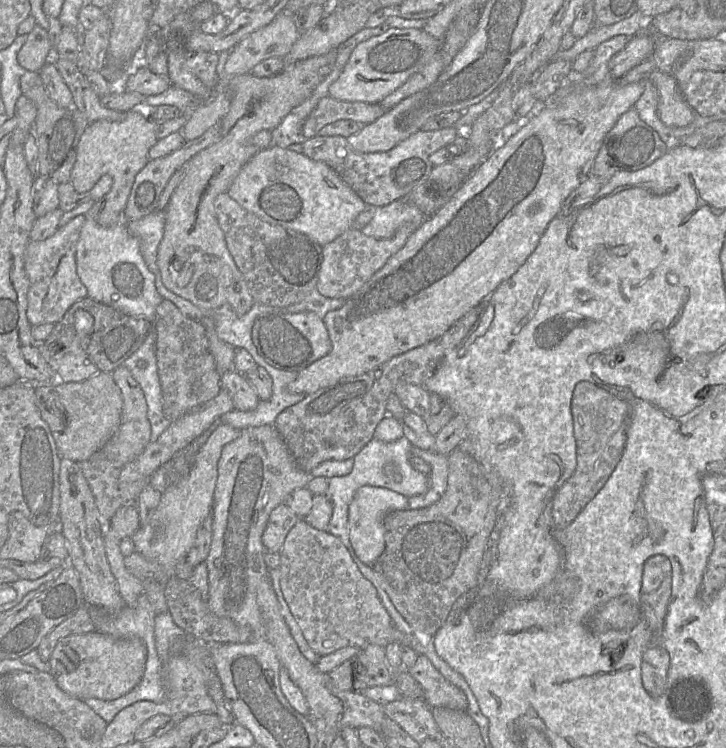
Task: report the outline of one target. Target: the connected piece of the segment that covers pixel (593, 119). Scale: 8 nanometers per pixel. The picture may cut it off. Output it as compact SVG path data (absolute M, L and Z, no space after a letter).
M617 35L597 46L594 49L594 56L590 61L589 66L583 72L575 73L571 70L567 80L549 98L549 100L544 104L540 104L534 114L508 134L505 140L502 141L490 156L472 173L451 199L433 216L427 217L426 220L408 237L405 245L390 257L381 269L374 273L373 276L356 293L347 298L342 307L329 311L325 315L322 320L327 328L332 344L331 351L301 370L298 373L297 378L288 385L289 392L303 393L306 395L312 394L320 389L335 384L341 378L358 376L373 370L396 355L422 346L440 337L468 311L476 308L484 297L492 293L501 283L511 278L511 276L533 253L549 222L558 214L566 198L589 174L591 174L594 160L606 134L613 128L616 121L623 113L635 106L636 102L640 99L645 90L645 80L622 85L618 82L618 79L614 79L612 77L609 71L608 64L610 59L622 50L630 39L631 37L627 35Z

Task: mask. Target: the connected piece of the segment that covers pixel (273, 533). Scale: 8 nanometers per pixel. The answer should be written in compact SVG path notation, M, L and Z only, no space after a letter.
M285 504L274 508L262 535L262 542L266 550L279 554L288 532L299 520L297 514Z

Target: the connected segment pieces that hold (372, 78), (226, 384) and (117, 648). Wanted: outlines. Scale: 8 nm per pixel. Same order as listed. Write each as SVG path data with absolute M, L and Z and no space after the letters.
M390 28L359 43L339 78L330 85L328 96L342 101L380 103L420 70L441 48L442 40L420 28Z
M227 371L220 376L221 391L229 394L234 410L251 411L257 408L260 399L245 376L236 371Z
M97 631L74 634L60 639L48 660L49 672L65 693L86 700L115 700L130 692L141 681L147 659L144 642L139 638L113 638Z

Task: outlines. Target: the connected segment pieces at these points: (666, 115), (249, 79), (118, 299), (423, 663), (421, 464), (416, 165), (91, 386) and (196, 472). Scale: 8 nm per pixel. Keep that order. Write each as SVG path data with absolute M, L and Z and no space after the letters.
M658 69L648 78L658 92L657 113L661 121L669 127L684 127L694 120L693 109L685 100L676 78Z
M333 49L326 54L297 61L273 77L257 77L248 73L229 78L230 109L220 122L220 139L185 164L184 177L166 209L157 266L169 291L203 311L229 305L242 316L251 310L255 301L227 248L214 201L219 194L227 193L243 166L261 150L251 143L252 137L262 130L272 131L278 127L293 108L308 99L332 71L336 58L337 51Z
M86 219L76 248L77 274L88 291L88 297L126 315L150 322L157 306L163 301L155 286L155 276L141 254L139 241L130 234L127 222L103 227Z
M419 655L415 664L406 670L423 688L424 700L431 708L445 707L466 712L468 701L464 692L449 682L428 657Z
M412 445L412 465L428 476L429 486L425 493L408 498L409 507L420 509L435 504L447 488L448 456Z
M453 126L434 131L419 130L389 151L362 153L355 150L343 136L316 135L302 143L301 153L334 169L366 204L383 207L402 199L425 181L435 167L429 159L430 155L457 136L458 130Z
M99 372L82 382L60 382L36 385L36 403L42 419L48 424L61 458L79 463L100 449L118 430L123 399L112 373Z
M219 424L200 447L188 475L179 483L163 491L159 504L149 512L143 524L131 537L134 551L162 566L175 566L185 559L196 537L200 524L211 512L218 477L218 461L223 448L237 439L240 430Z

